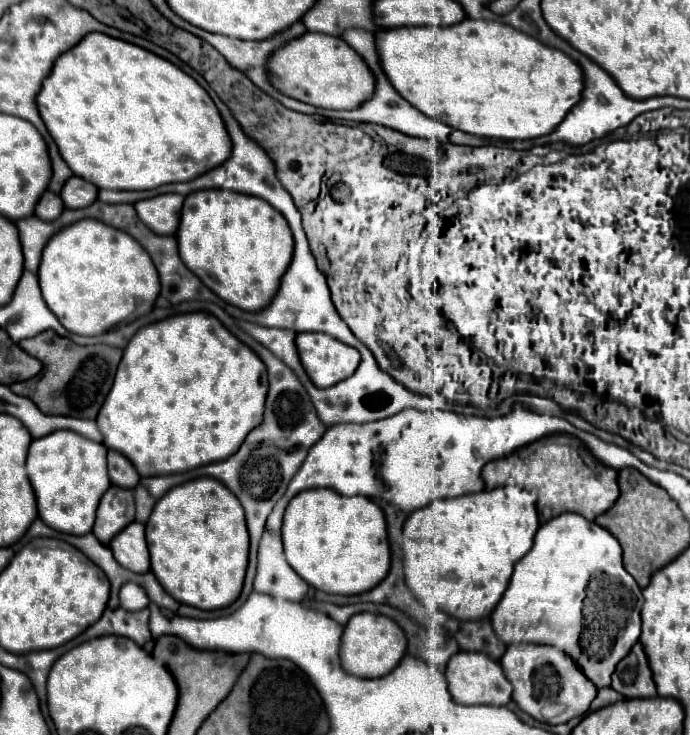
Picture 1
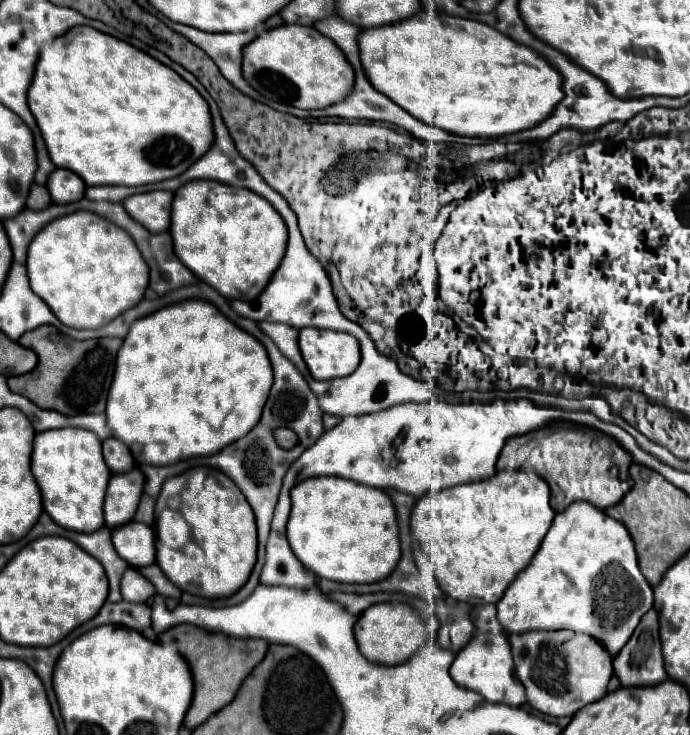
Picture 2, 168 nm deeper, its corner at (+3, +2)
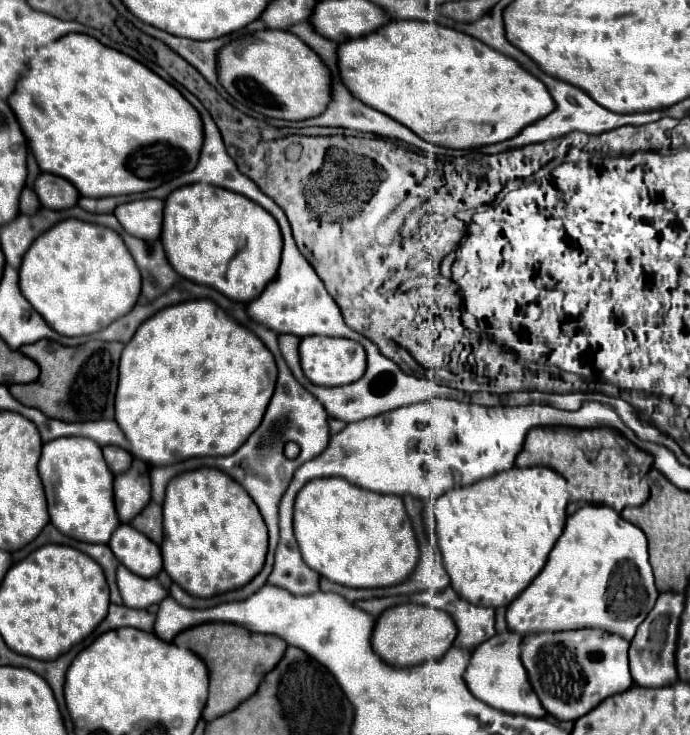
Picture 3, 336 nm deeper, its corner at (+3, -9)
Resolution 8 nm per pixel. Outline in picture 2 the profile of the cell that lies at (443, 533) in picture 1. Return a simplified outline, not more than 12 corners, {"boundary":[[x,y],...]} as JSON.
{"boundary":[[533,468],[417,500],[443,592],[499,602],[555,510]]}

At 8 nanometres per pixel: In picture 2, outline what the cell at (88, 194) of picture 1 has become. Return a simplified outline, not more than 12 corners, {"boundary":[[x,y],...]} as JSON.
{"boundary":[[55,168],[47,188],[55,204],[81,200],[85,182],[75,172]]}

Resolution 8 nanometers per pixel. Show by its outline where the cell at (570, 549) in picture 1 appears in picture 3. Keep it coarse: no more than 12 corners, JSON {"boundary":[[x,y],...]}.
{"boundary":[[609,507],[565,523],[509,631],[631,641],[659,591],[645,533]]}

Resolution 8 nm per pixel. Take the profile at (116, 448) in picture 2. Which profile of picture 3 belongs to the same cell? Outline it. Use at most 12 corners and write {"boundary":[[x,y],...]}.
{"boundary":[[103,447],[103,457],[113,475],[125,473],[133,463],[129,451]]}

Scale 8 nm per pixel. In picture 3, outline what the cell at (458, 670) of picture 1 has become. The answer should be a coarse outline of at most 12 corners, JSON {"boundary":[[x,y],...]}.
{"boundary":[[493,635],[463,675],[493,709],[545,717],[521,637]]}

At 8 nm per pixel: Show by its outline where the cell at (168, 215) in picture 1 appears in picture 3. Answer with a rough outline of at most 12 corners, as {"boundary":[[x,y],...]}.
{"boundary":[[161,199],[119,205],[115,217],[131,235],[161,237]]}

